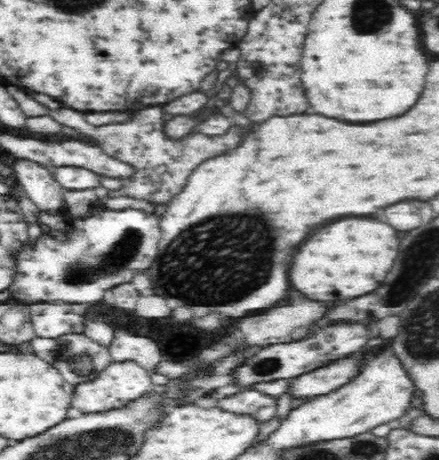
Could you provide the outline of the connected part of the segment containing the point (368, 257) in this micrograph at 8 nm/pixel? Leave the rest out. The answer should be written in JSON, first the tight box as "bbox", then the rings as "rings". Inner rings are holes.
{"bbox":[290,218,400,302],"rings":[[[372,218],[338,220],[316,230],[316,234],[300,246],[300,254],[296,254],[296,262],[292,264],[290,282],[296,290],[318,302],[358,298],[380,288],[398,256],[398,250],[400,236],[390,224]]]}

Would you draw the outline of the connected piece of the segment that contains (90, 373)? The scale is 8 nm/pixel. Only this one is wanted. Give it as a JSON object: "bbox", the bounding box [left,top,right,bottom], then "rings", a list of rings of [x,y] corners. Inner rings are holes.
{"bbox":[31,334,112,387],"rings":[[[71,334],[55,339],[41,339],[36,337],[31,341],[31,348],[33,348],[31,350],[32,353],[51,363],[75,387],[97,379],[100,373],[112,363],[109,350],[100,347],[97,342],[94,342],[86,335]]]}

